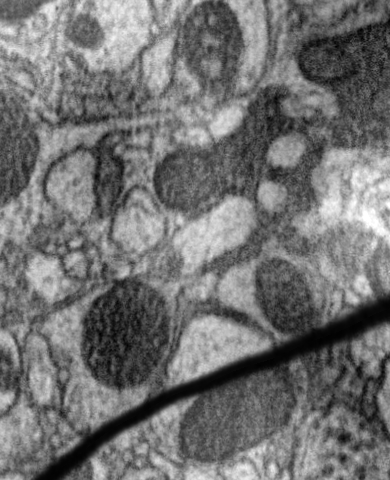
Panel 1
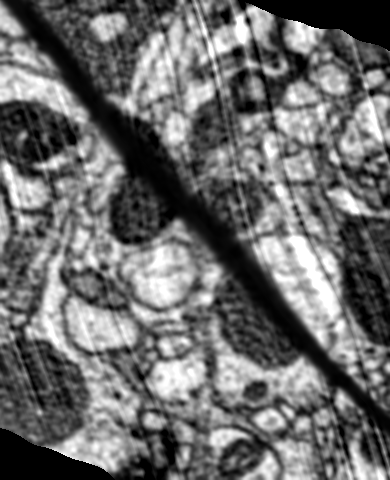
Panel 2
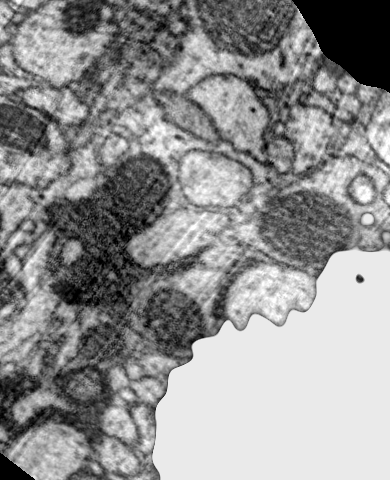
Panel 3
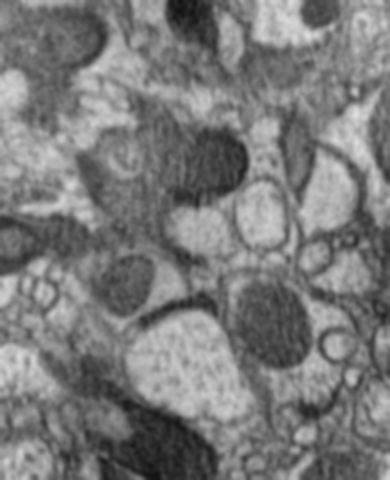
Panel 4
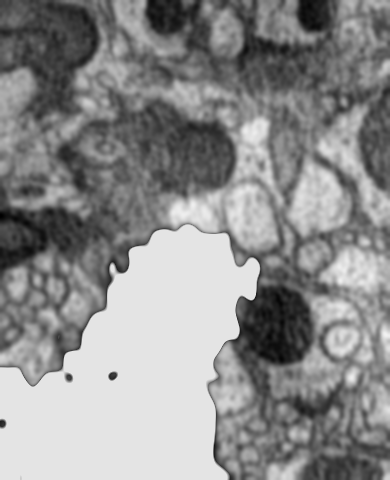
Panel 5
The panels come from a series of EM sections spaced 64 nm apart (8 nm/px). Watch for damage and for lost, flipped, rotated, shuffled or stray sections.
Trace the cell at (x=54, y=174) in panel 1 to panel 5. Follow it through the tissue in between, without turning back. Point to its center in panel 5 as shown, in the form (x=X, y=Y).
(x=322, y=206)

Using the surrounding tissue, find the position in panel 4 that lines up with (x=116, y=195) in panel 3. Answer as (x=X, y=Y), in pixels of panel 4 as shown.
(x=200, y=154)

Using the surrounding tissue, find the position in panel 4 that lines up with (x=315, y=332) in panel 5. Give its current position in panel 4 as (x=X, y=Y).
(x=312, y=337)

